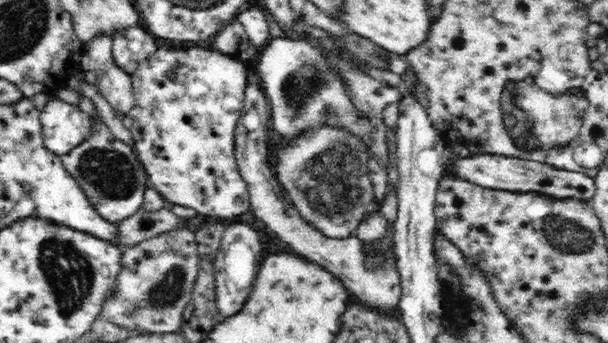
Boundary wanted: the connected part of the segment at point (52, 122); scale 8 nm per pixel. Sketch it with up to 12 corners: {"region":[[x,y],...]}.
{"region":[[50,99],[39,113],[45,146],[68,153],[94,135],[86,111]]}

